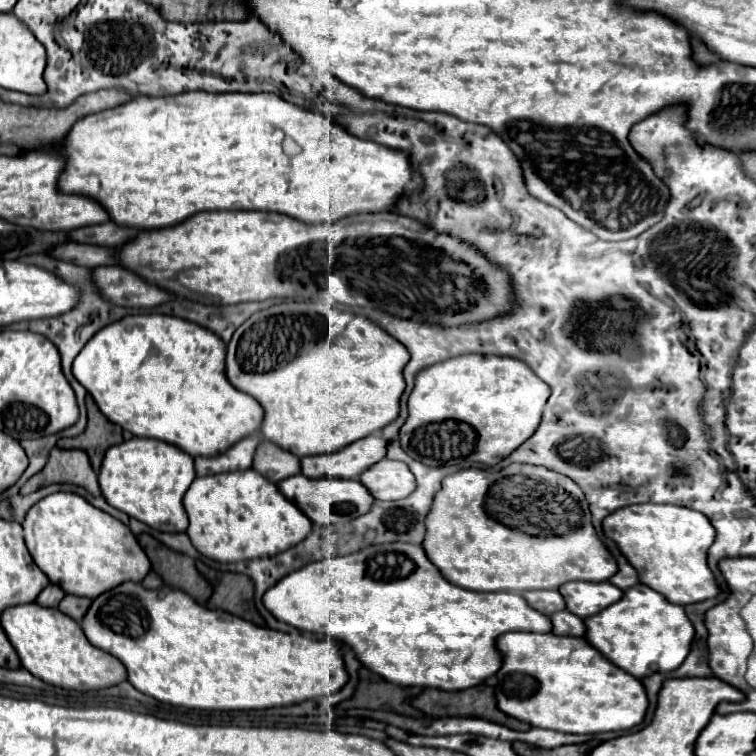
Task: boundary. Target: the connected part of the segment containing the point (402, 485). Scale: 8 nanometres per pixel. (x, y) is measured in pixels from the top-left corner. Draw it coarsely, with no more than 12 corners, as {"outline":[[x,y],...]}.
{"outline":[[381,459],[359,481],[379,501],[409,497],[415,477]]}

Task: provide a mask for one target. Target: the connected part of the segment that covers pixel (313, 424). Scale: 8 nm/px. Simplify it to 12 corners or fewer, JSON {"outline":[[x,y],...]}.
{"outline":[[289,301],[227,345],[263,437],[297,457],[395,421],[407,349]]}

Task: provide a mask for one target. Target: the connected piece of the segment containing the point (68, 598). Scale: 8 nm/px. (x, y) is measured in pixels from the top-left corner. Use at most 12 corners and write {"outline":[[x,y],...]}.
{"outline":[[65,595],[59,611],[81,621],[89,607],[87,597]]}

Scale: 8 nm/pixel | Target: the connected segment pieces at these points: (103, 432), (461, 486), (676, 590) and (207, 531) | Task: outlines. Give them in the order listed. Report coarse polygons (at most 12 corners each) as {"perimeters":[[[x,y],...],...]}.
{"perimeters":[[[87,395],[87,429],[59,439],[61,449],[83,449],[99,471],[107,447],[123,441],[121,427],[103,417]],[[545,467],[443,479],[423,549],[471,591],[607,581],[581,489]],[[629,505],[603,533],[669,603],[719,593],[715,529],[677,505]],[[255,469],[195,477],[187,535],[219,563],[277,555],[313,527]]]}

